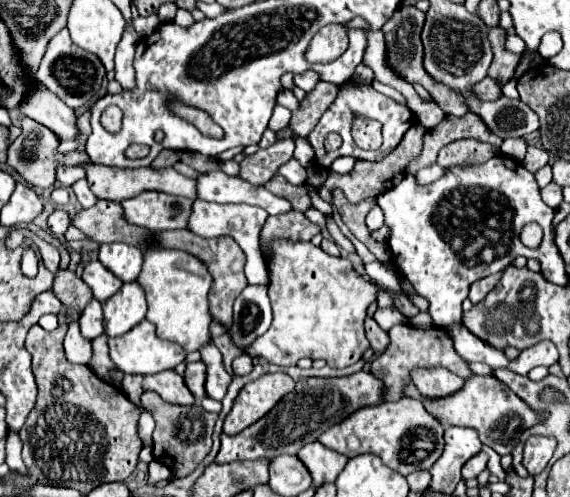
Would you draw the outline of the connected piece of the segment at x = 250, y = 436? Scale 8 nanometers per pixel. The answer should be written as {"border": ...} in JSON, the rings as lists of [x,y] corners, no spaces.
{"border":[[[363,370],[345,378],[301,378],[297,380],[295,390],[289,392],[271,412],[267,412],[255,424],[235,436],[221,434],[221,450],[215,462],[225,464],[233,460],[257,460],[275,458],[281,454],[297,454],[301,446],[315,442],[319,434],[325,432],[329,426],[345,420],[349,414],[363,406],[381,402],[381,390],[381,380]]]}

